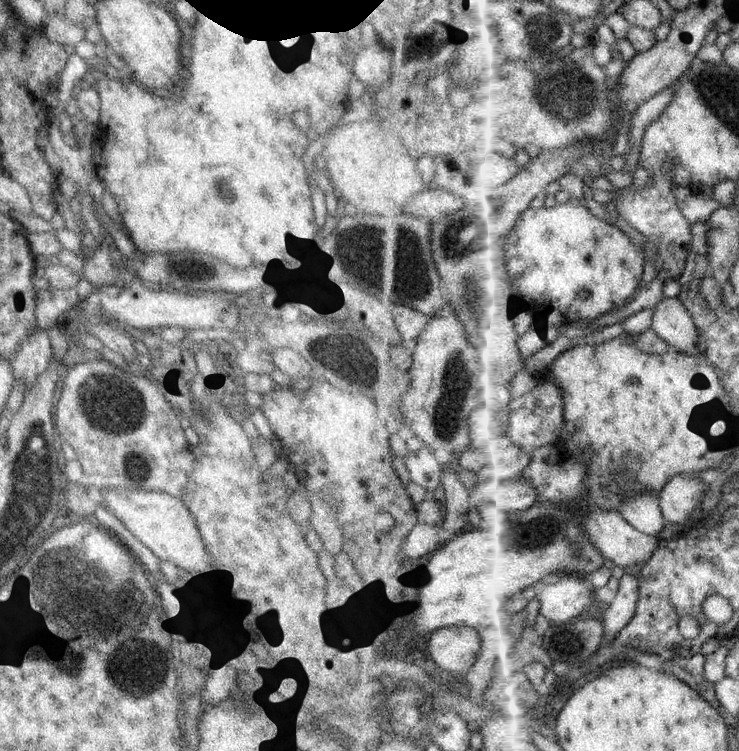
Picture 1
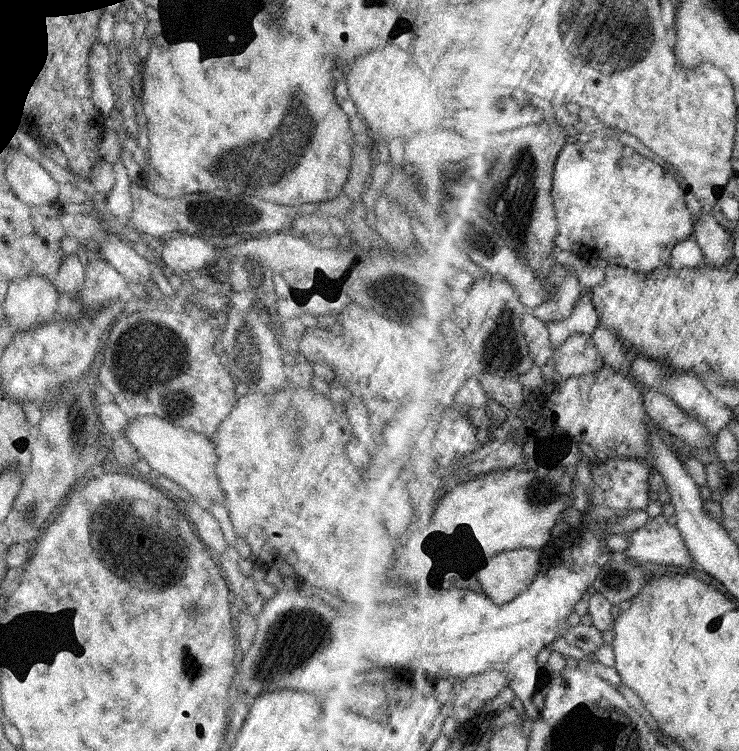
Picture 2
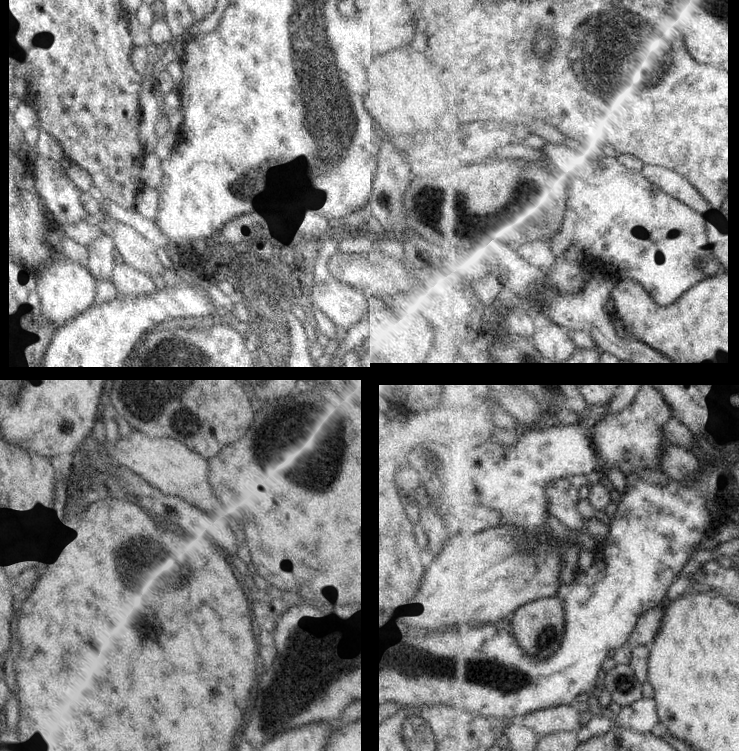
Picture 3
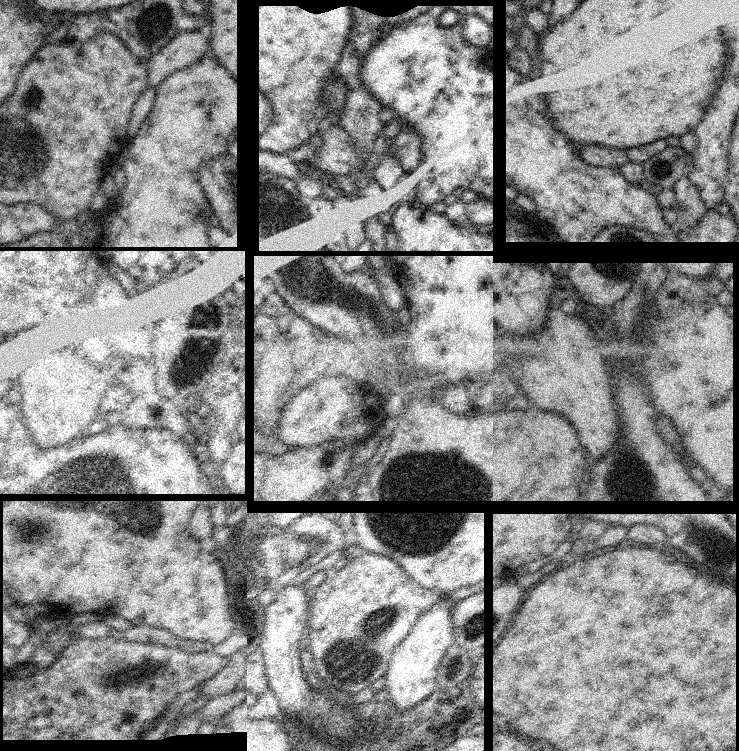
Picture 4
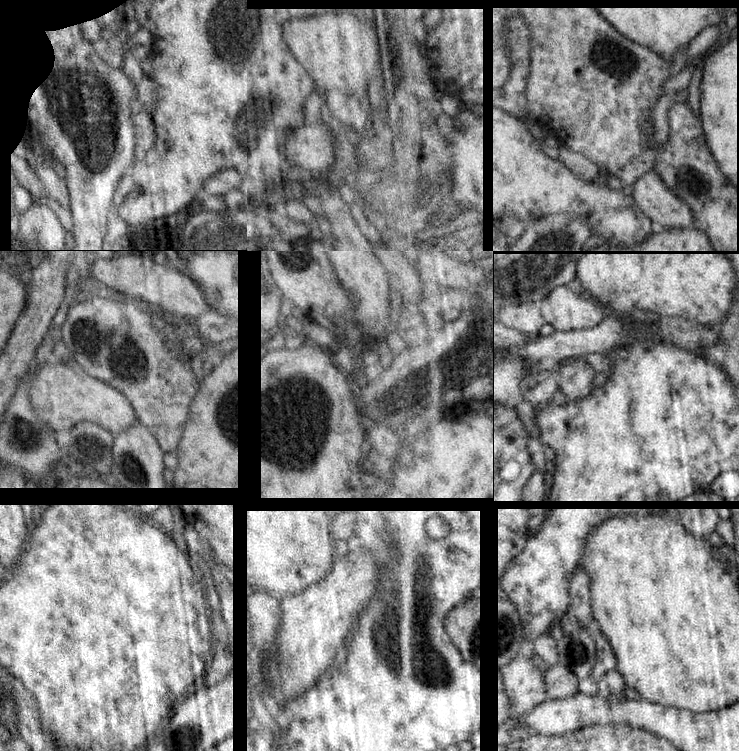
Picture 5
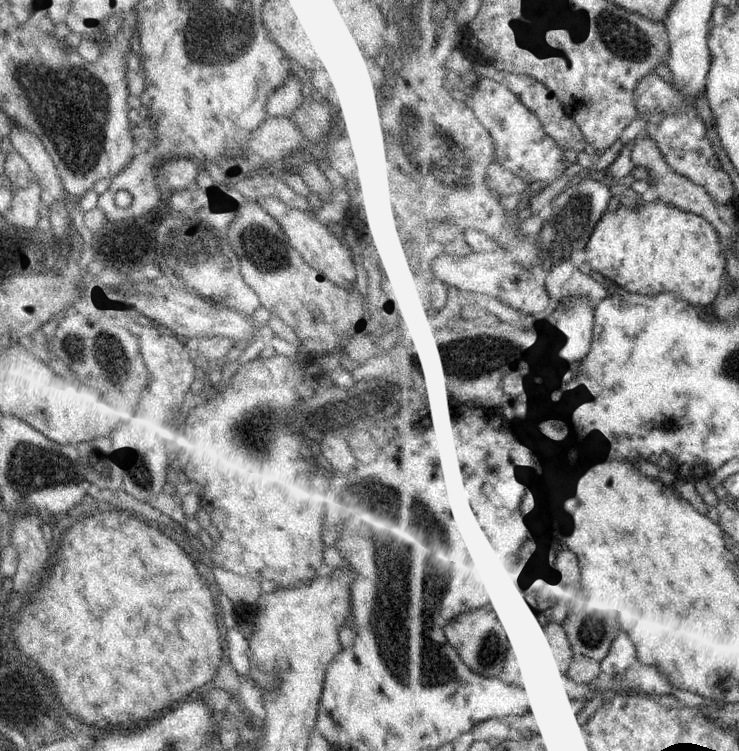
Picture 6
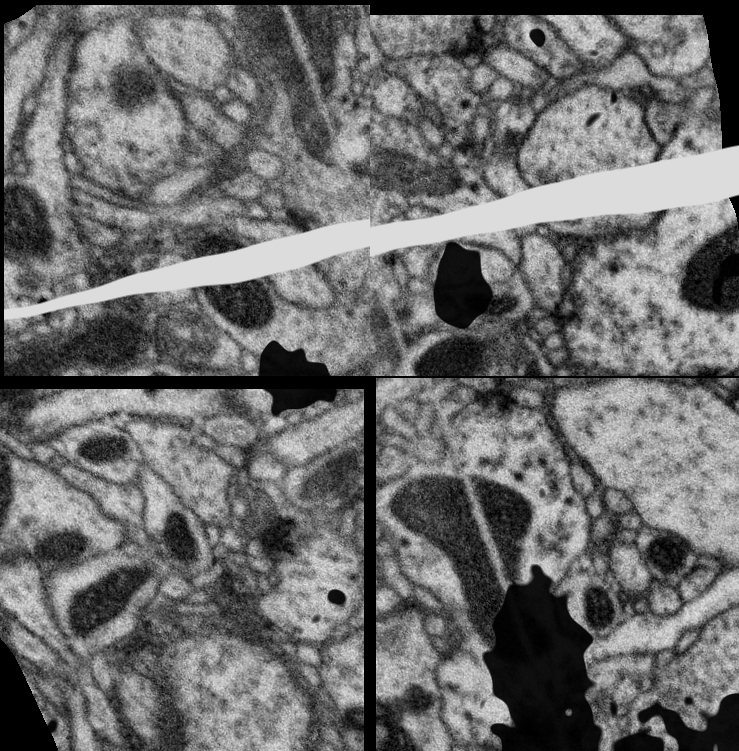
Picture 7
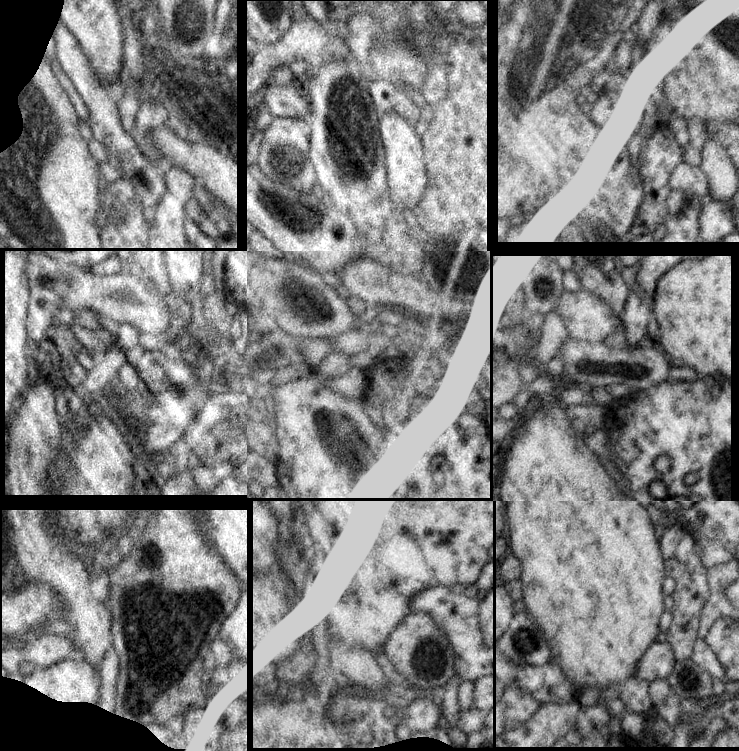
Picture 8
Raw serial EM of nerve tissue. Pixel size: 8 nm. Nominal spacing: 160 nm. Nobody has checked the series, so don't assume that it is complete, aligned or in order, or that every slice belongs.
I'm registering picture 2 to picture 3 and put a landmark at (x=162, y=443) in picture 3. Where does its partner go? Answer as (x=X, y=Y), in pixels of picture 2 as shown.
(x=144, y=416)

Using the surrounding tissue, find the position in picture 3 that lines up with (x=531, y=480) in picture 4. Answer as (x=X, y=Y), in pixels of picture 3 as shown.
(x=324, y=551)

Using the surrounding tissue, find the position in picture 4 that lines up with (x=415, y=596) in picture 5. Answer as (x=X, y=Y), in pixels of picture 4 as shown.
(x=580, y=340)

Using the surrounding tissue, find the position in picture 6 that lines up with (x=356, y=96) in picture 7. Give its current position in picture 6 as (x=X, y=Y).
(x=460, y=100)

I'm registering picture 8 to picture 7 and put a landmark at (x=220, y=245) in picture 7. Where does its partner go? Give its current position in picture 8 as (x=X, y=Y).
(x=354, y=134)

